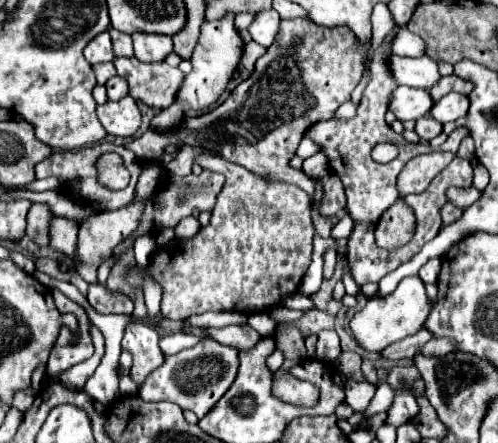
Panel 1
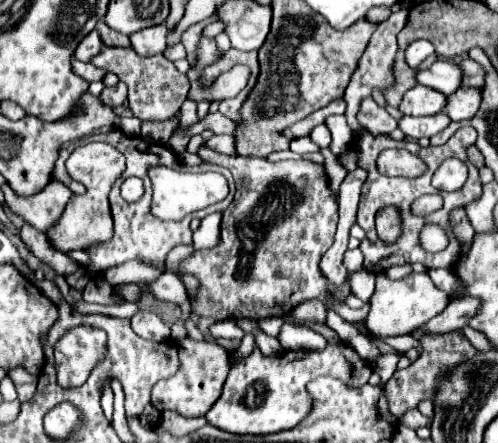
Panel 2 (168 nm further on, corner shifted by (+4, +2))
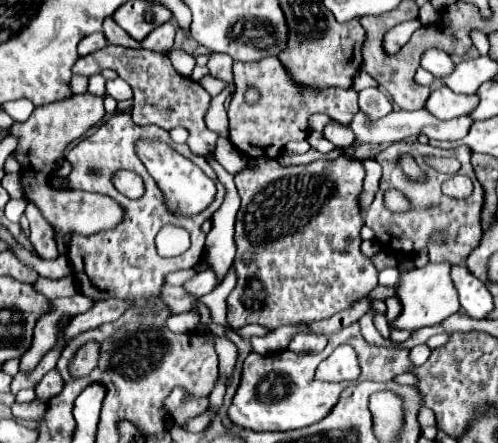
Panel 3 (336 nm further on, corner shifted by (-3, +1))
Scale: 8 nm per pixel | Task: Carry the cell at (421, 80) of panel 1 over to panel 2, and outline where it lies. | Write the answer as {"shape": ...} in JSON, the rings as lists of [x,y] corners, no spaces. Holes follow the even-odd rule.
{"shape":[[[438,60],[434,62],[434,70],[416,70],[416,82],[434,90],[440,90],[444,94],[452,94],[460,86],[462,72],[458,64]]]}

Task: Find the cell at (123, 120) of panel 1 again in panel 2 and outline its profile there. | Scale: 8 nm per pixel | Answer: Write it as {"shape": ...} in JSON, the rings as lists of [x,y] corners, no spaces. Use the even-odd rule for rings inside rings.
{"shape":[[[118,82],[112,88],[104,88],[104,92],[100,94],[100,100],[102,100],[102,104],[106,104],[110,108],[122,106],[124,100],[126,100],[126,86],[122,82]]]}

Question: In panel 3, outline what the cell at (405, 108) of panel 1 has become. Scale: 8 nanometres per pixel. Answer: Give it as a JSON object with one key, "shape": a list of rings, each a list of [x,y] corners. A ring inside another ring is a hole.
{"shape":[[[443,85],[431,91],[425,107],[437,119],[455,119],[455,117],[473,113],[477,103],[479,103],[477,95],[457,95],[449,87]]]}

